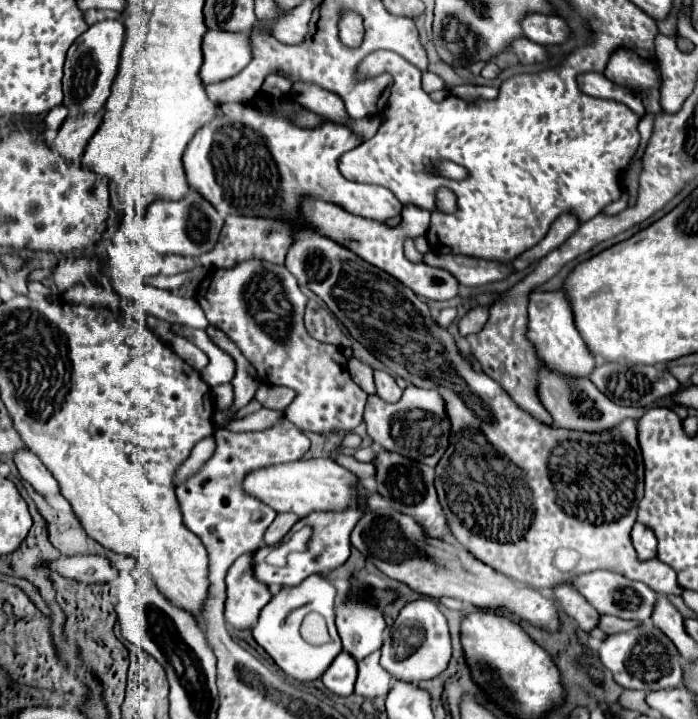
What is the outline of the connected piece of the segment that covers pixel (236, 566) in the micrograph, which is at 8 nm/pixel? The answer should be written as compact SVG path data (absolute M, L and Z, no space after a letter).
M251 553L239 557L227 571L225 621L235 629L251 629L269 599L271 591L251 579Z

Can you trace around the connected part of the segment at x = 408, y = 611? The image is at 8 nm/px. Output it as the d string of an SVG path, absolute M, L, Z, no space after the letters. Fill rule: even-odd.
M417 599L401 609L399 617L389 629L389 635L385 637L381 647L381 665L395 681L417 685L441 675L451 661L451 653L453 647L447 619L439 611L437 603L431 599Z

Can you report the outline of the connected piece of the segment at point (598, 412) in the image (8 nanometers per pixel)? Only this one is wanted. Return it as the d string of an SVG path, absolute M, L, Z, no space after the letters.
M543 365L539 367L539 395L545 409L555 419L555 425L571 431L609 431L611 427L617 427L625 419L641 419L645 415L645 407L621 407L611 403L589 379L573 379L559 373L547 371Z

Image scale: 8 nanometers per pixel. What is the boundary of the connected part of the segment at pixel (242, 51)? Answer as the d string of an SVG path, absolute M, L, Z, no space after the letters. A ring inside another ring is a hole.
M209 29L203 35L203 83L217 83L237 75L251 63L251 33L231 33Z

